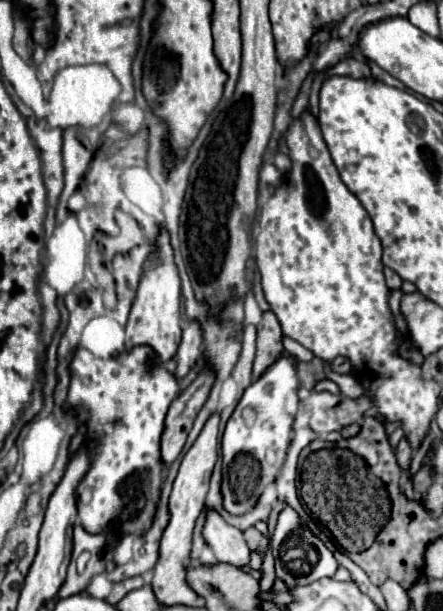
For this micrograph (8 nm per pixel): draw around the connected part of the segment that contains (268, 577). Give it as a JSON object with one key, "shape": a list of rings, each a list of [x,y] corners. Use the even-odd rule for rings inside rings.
{"shape":[[[270,544],[268,551],[264,556],[261,570],[263,577],[259,580],[260,588],[263,591],[272,591],[272,586],[275,581],[274,557],[272,556],[272,546]]]}

